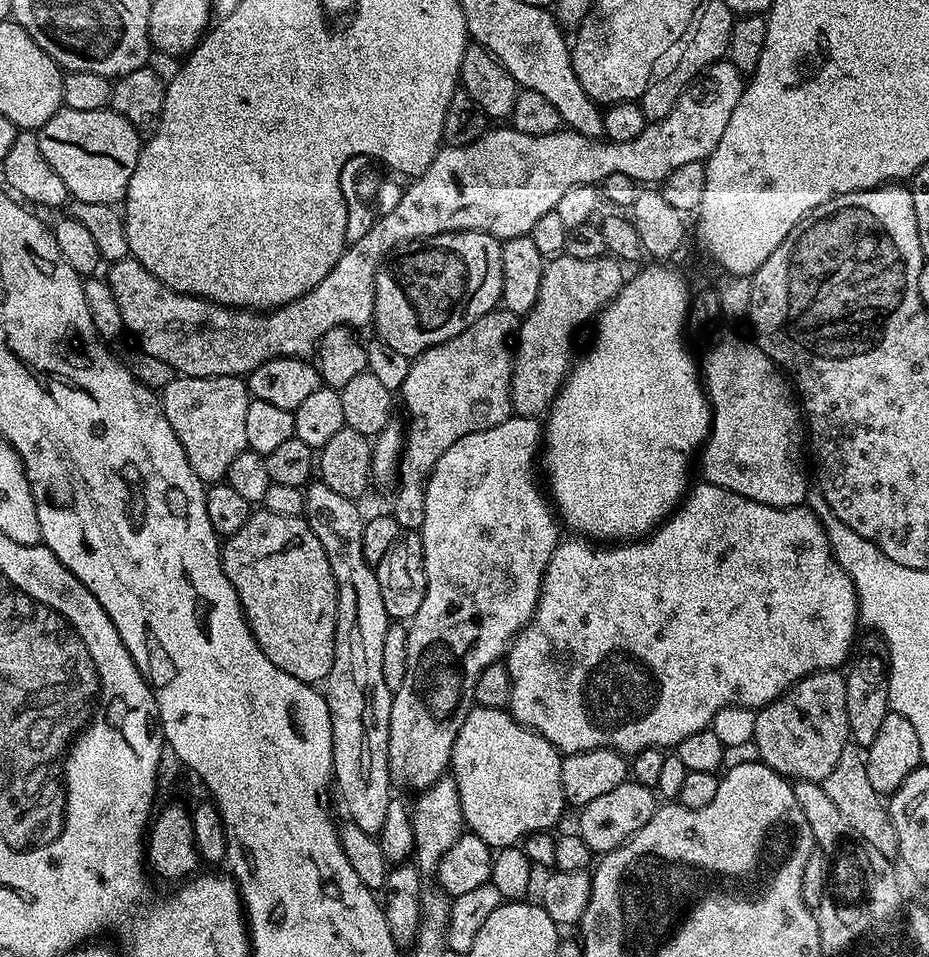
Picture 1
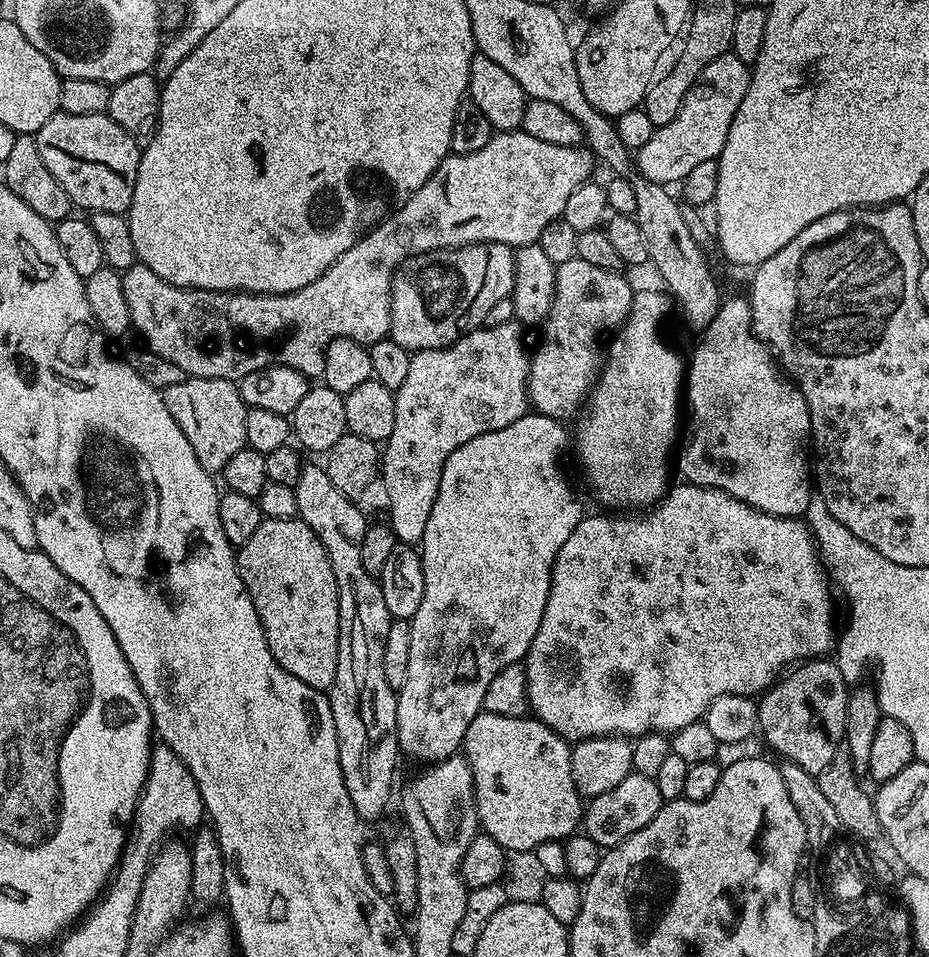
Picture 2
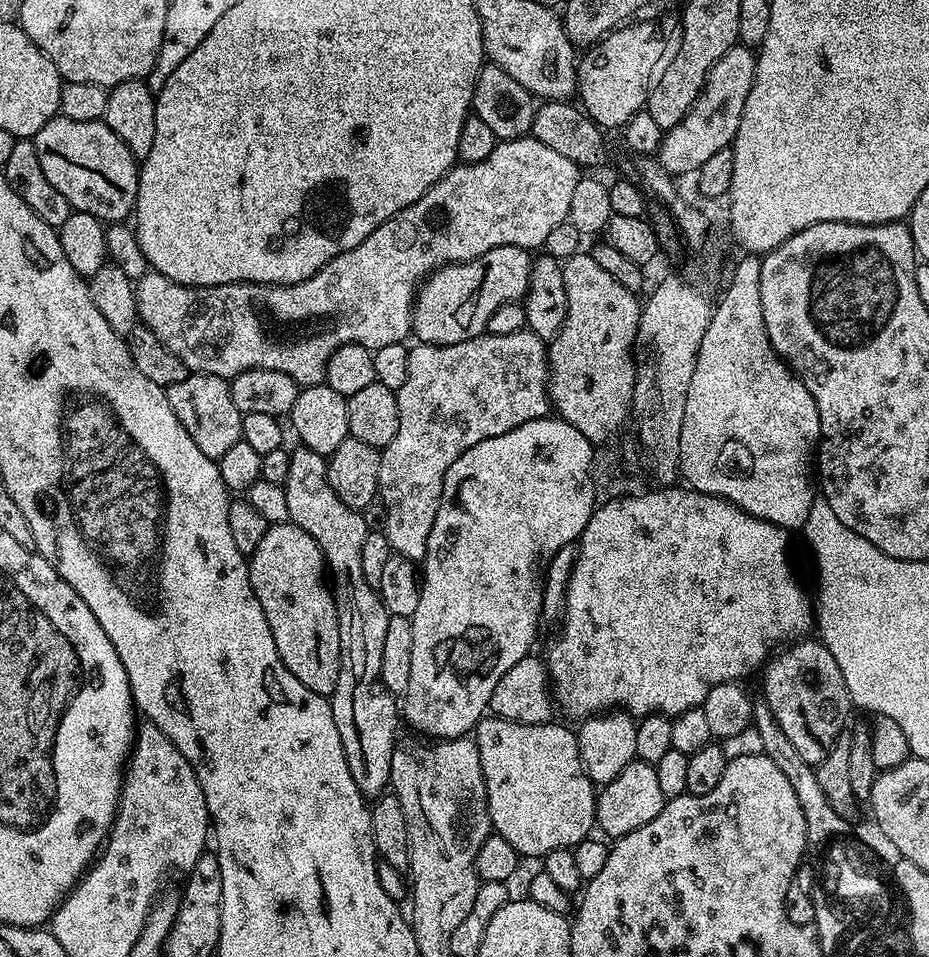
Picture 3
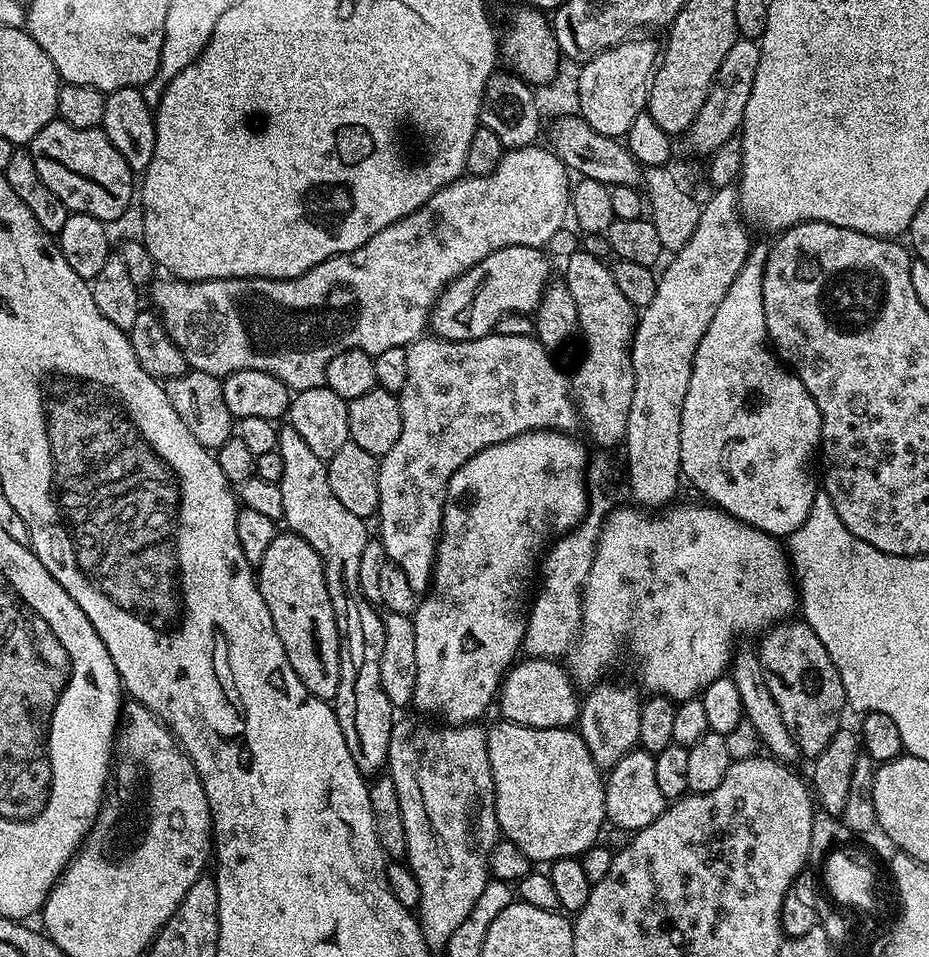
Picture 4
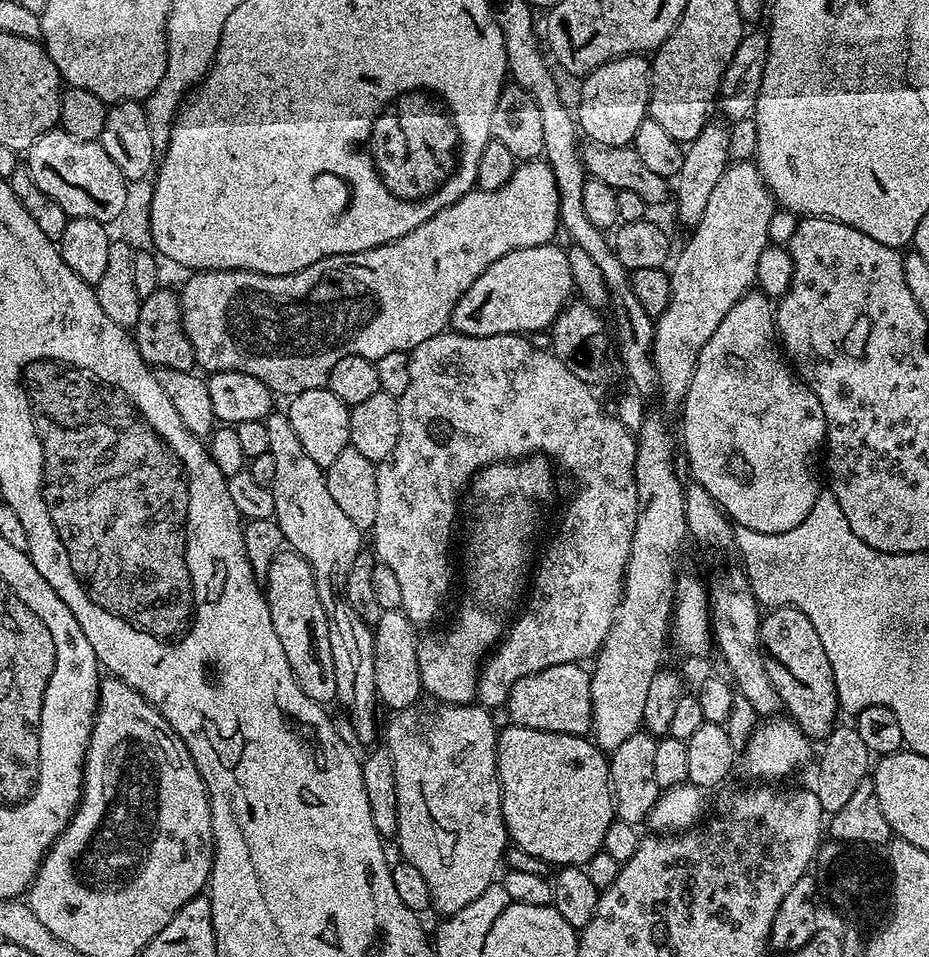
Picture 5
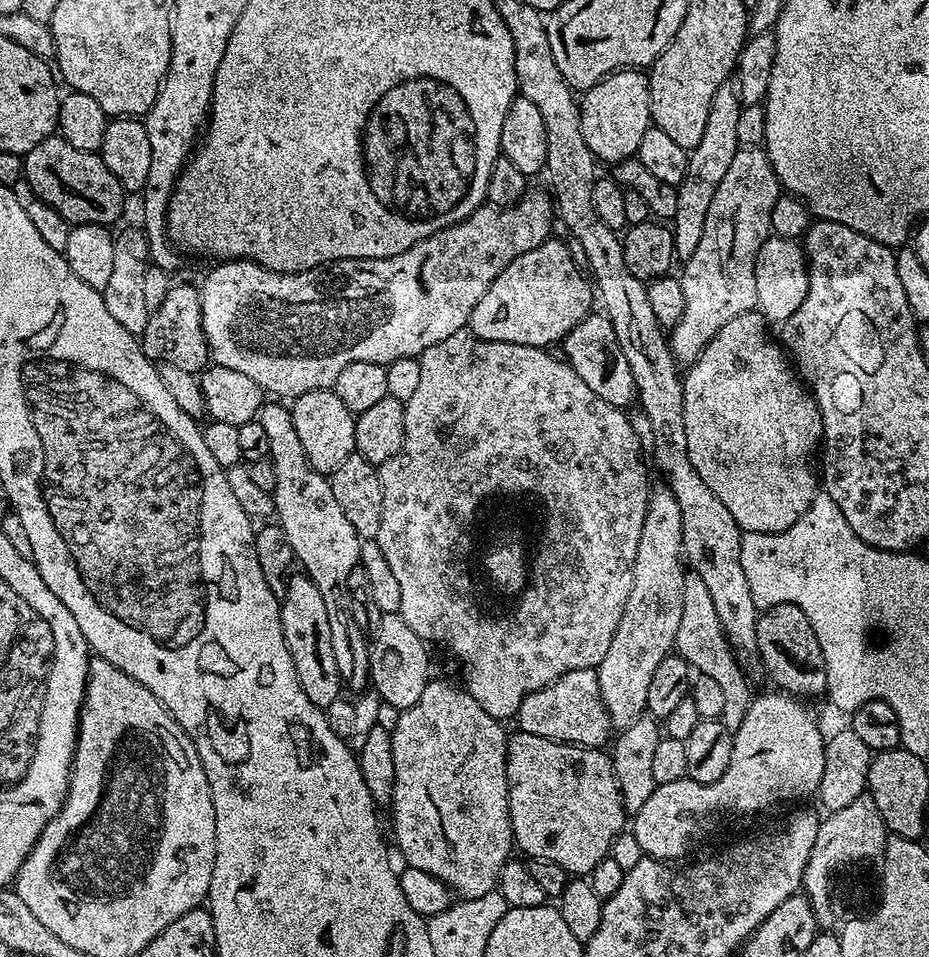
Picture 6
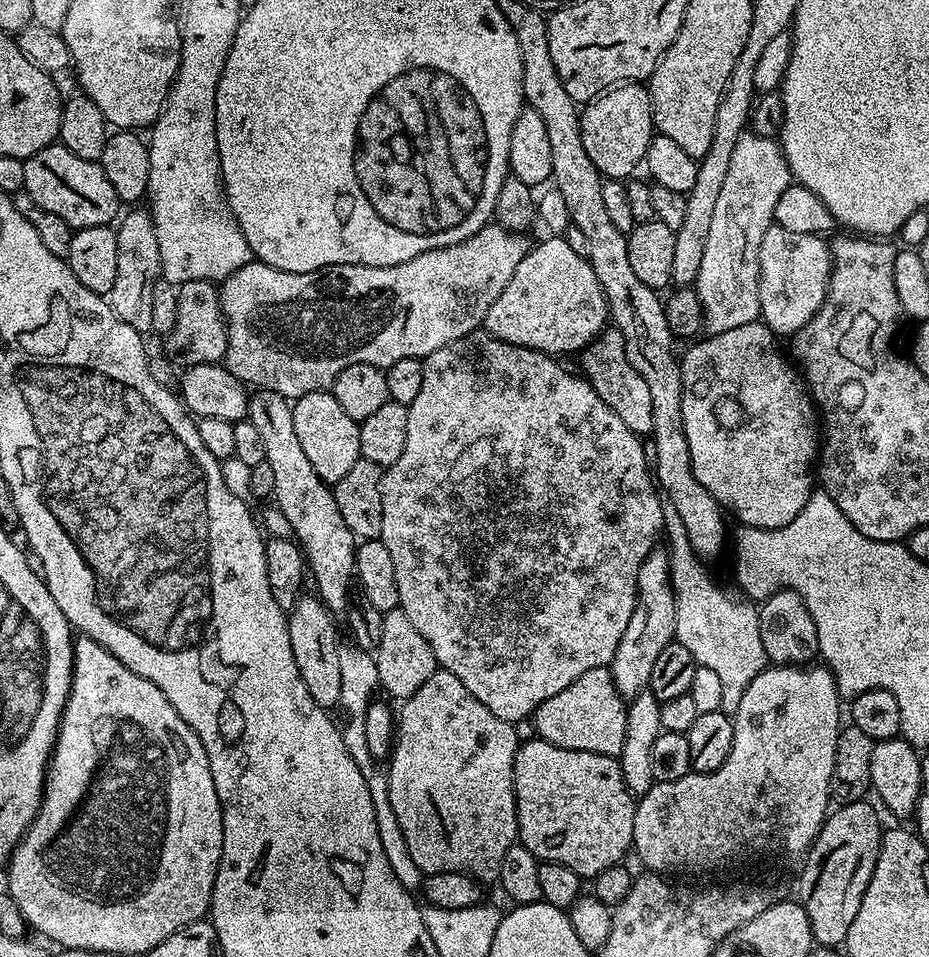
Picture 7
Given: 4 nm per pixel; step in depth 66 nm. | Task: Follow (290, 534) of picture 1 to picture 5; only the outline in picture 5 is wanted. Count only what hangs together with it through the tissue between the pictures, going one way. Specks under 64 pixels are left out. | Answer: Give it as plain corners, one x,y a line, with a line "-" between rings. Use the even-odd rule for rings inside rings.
281,550
274,558
267,574
266,595
270,606
270,622
274,622
278,642
282,642
282,650
286,650
286,662
290,662
290,670
294,674
302,694
306,694
306,698
319,704
331,705
336,700
336,691
338,690
338,678
334,678
334,650
330,650
328,615
322,606
322,598
318,598
318,586
311,566
298,553

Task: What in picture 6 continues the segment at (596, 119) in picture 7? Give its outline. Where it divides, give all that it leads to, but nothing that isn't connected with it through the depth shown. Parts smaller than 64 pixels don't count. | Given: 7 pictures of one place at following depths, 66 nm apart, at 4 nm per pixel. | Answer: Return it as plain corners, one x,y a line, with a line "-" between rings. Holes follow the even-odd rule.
621,68
608,76
601,76
597,84
579,97
582,138
590,146
597,161
615,166
621,160
631,160
638,146
642,146
642,134
652,124
650,110
650,90
648,78
643,71

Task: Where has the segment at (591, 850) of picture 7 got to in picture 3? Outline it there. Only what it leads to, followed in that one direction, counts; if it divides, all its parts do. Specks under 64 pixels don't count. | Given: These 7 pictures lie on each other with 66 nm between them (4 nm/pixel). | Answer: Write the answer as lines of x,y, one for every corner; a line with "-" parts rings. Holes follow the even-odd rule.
488,714
474,729
474,739
486,782
492,832
506,838
506,842
510,842
510,846
514,846
514,850
524,858
543,858
550,854
550,850
559,848
573,849
589,839
594,832
597,785
584,772
576,732
556,723
523,724
517,720
504,720
500,716

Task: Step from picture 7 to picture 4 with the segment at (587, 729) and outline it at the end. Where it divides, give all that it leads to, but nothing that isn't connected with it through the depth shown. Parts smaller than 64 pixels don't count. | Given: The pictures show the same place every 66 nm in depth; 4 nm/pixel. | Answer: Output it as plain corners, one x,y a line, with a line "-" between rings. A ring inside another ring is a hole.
524,658
513,663
500,681
499,715
503,719
531,728
572,728
577,723
581,697
576,697
577,685
563,663
555,659

